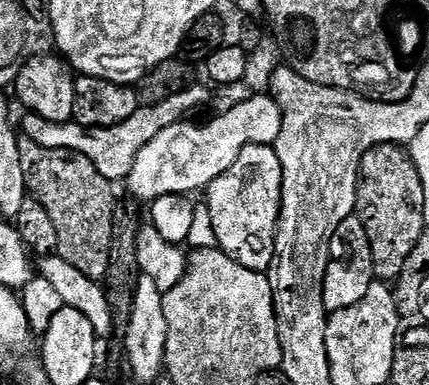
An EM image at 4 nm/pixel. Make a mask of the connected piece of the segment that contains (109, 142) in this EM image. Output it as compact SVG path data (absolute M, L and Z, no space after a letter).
M195 84L189 86L184 92L176 92L176 96L168 96L168 100L164 100L160 104L143 105L132 116L128 116L128 120L124 120L124 124L116 124L112 128L103 130L79 126L74 120L56 123L42 119L38 114L26 112L23 113L20 130L25 137L31 138L44 148L60 148L88 156L88 160L92 160L92 164L96 164L100 176L118 184L121 183L121 178L122 181L129 179L144 144L152 144L152 140L156 140L156 136L160 136L160 132L164 132L164 128L172 128L178 122L183 121L189 115L186 114L189 110L196 109L201 102L209 103L211 98L210 90L208 92L201 84Z

